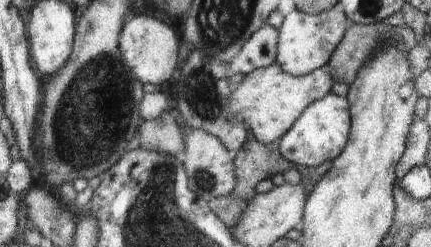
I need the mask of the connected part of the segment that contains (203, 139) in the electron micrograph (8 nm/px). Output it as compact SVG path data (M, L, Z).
M192 129L184 140L184 167L189 175L188 186L205 201L229 196L235 189L235 167L225 143L202 129Z

